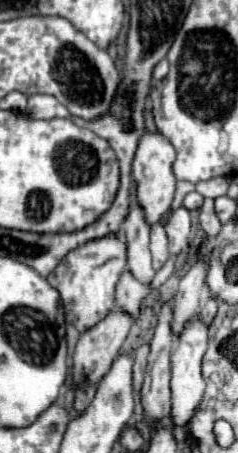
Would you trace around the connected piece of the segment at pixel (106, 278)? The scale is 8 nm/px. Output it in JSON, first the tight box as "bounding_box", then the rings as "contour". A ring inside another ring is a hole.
{"bounding_box":[47,234,127,332],"contour":[[[109,234],[99,240],[91,240],[77,250],[71,250],[59,266],[47,276],[47,282],[59,290],[65,318],[73,324],[79,332],[87,332],[99,320],[103,320],[111,310],[115,310],[115,284],[121,272],[127,266],[127,252],[125,252],[125,238],[123,234]]]}

